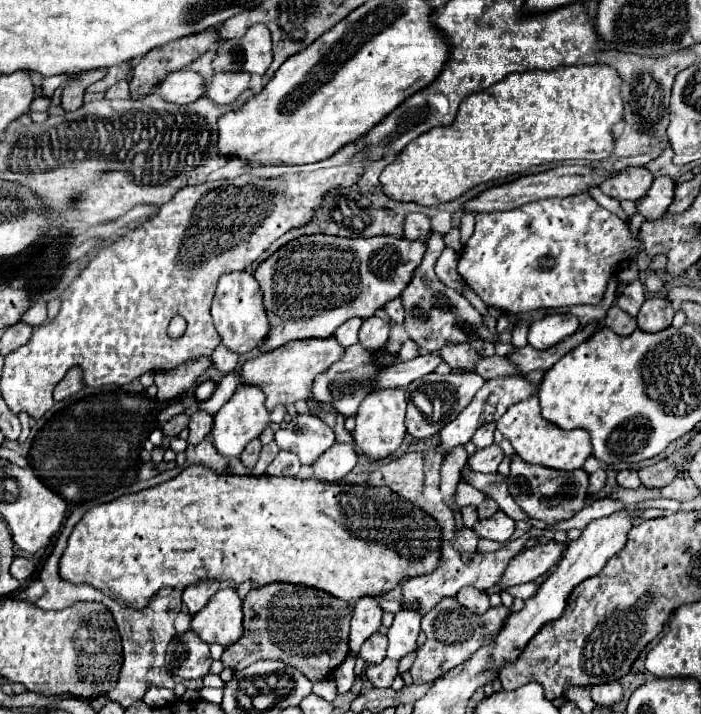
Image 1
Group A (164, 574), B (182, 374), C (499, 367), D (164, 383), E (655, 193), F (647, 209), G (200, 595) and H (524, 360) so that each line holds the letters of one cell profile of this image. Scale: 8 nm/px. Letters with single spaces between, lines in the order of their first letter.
A
B D
C
E F
G
H

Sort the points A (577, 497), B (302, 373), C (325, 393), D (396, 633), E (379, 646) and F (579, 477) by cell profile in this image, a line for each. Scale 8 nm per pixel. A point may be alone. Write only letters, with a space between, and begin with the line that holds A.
A F
B
C
D
E

